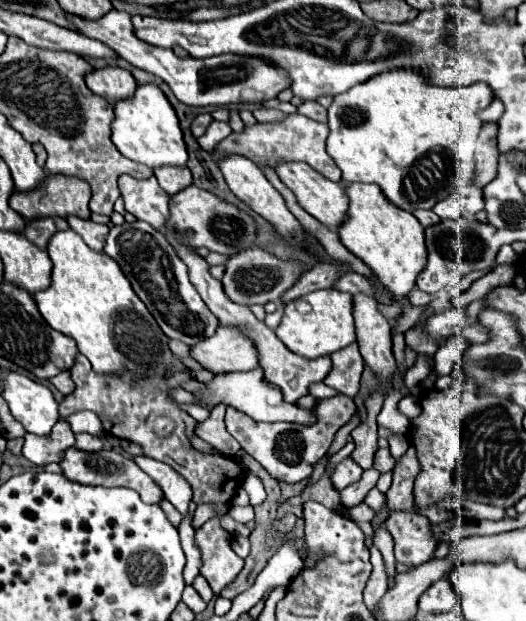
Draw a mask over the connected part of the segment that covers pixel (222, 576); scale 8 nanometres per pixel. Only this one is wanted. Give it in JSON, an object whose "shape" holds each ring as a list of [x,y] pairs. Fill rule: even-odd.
{"shape":[[[217,514],[195,532],[195,544],[203,562],[199,574],[209,580],[216,596],[233,578],[237,578],[243,568],[243,560],[231,548],[231,534],[219,526],[221,518],[223,514]]]}

